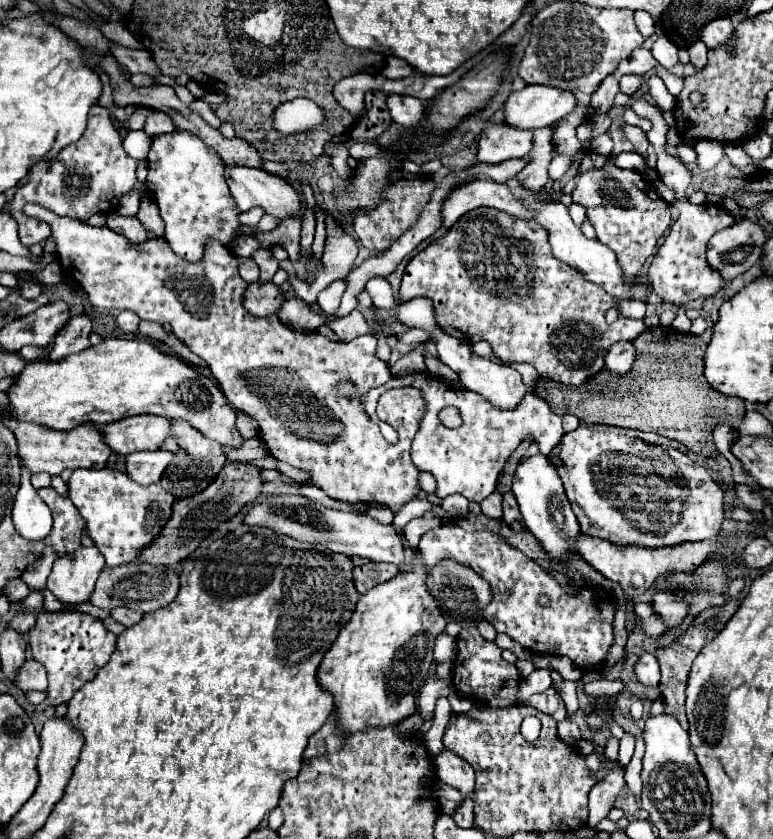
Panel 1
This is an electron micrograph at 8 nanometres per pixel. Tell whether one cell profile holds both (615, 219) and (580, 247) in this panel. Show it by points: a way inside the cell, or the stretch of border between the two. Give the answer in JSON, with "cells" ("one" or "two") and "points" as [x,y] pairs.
{"cells":"two","points":[[596,238],[615,252],[617,263],[623,272],[624,284],[628,288],[631,288],[634,285],[634,280],[639,278]]}

